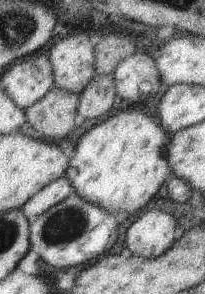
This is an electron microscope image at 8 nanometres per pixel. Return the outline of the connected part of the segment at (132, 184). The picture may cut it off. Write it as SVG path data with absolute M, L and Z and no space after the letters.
M131 106L129 110L91 128L78 140L75 156L70 160L69 168L64 174L70 180L75 194L91 204L107 209L122 220L151 202L172 171L166 155L171 134L157 120L157 114L150 116L151 112L148 110L146 106Z

